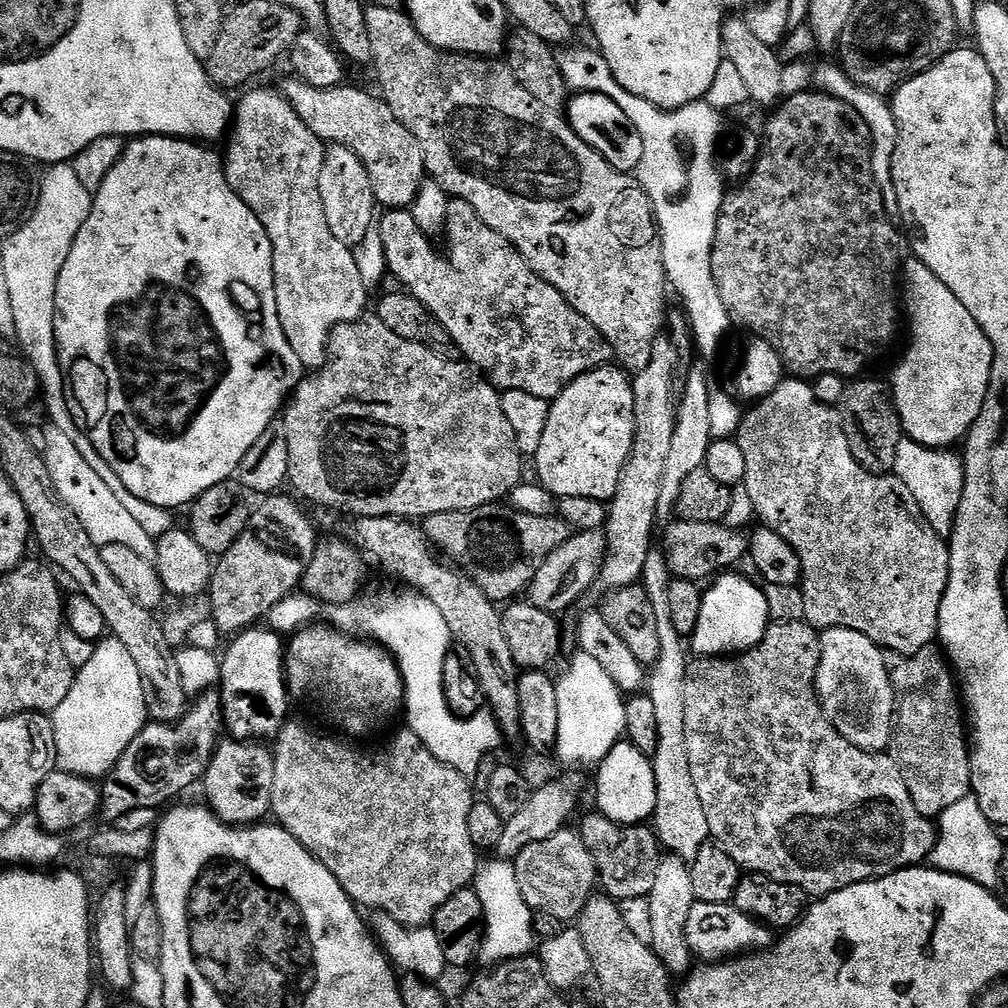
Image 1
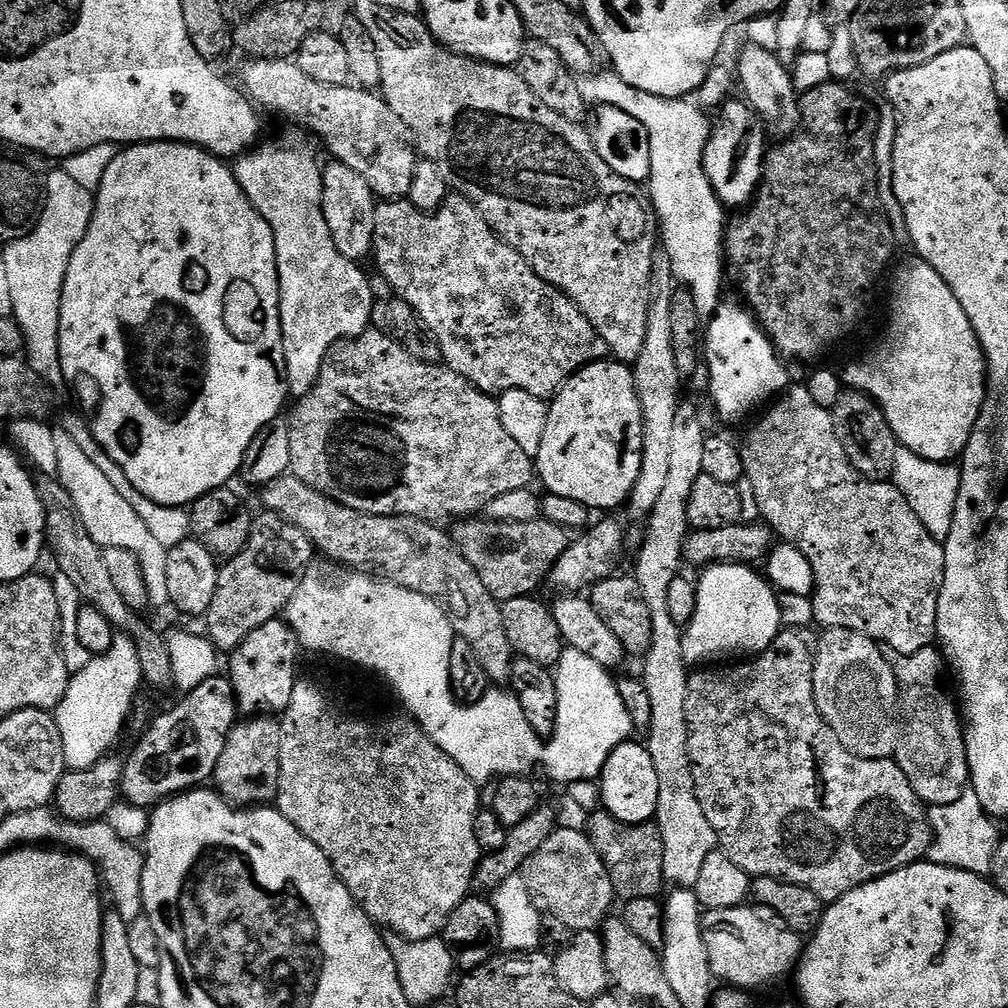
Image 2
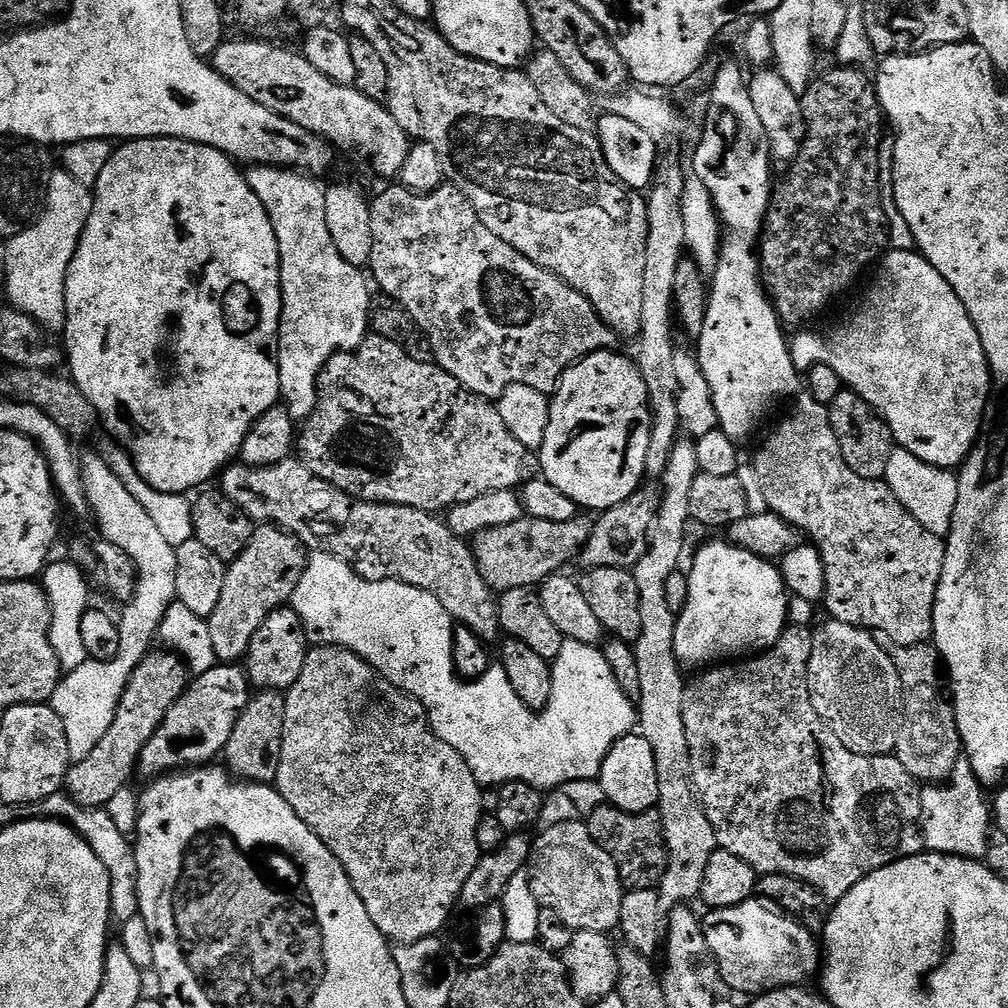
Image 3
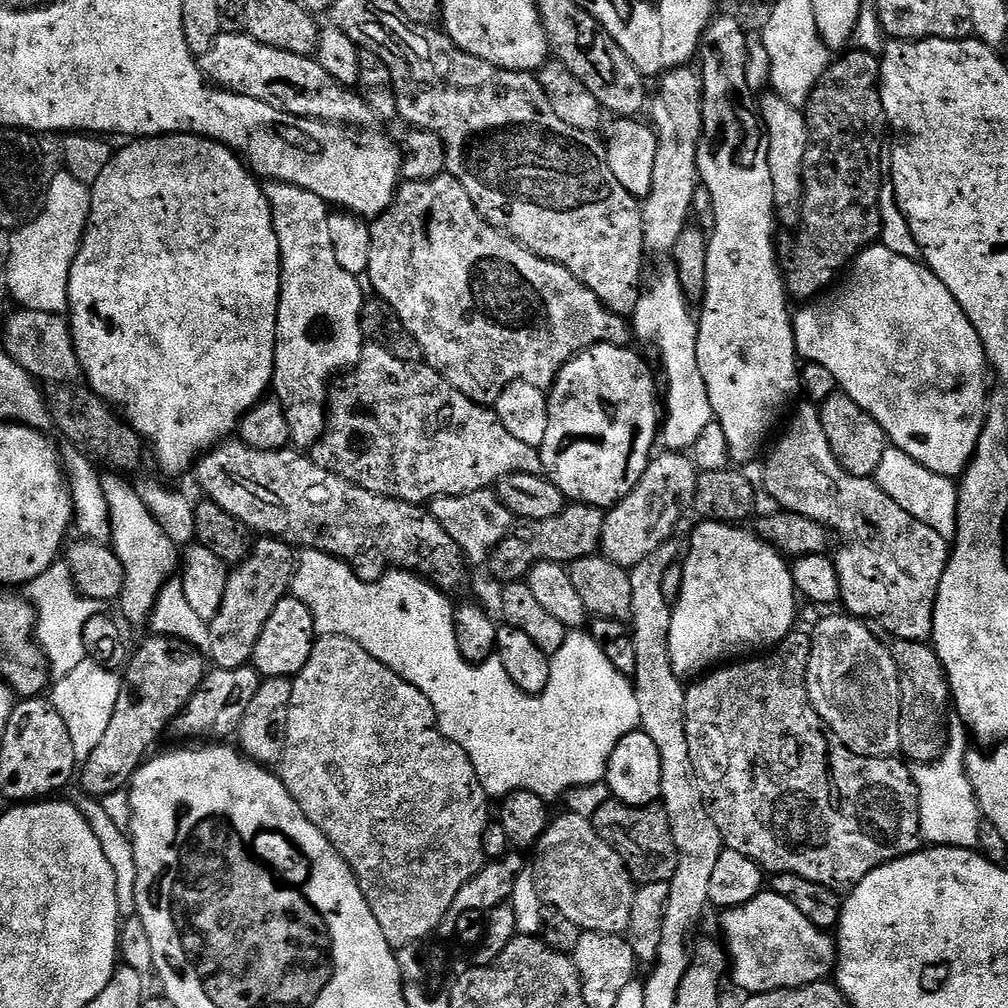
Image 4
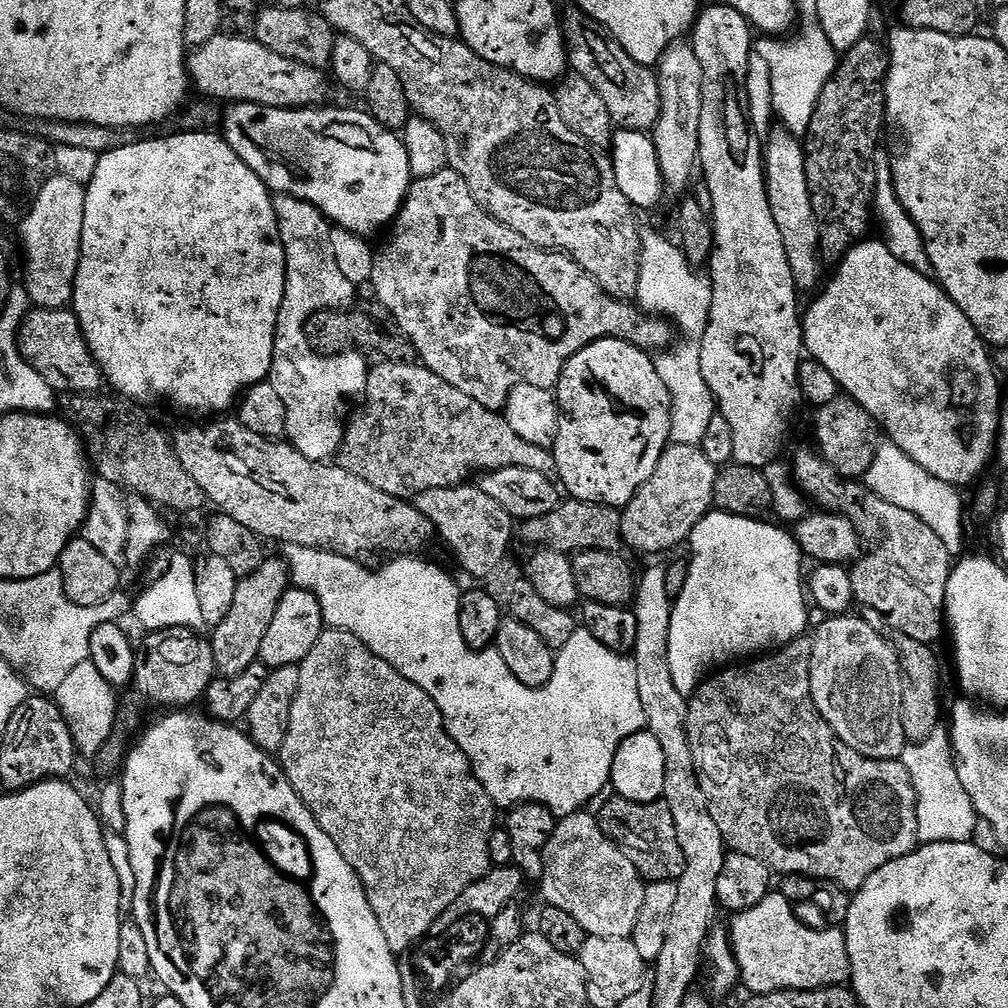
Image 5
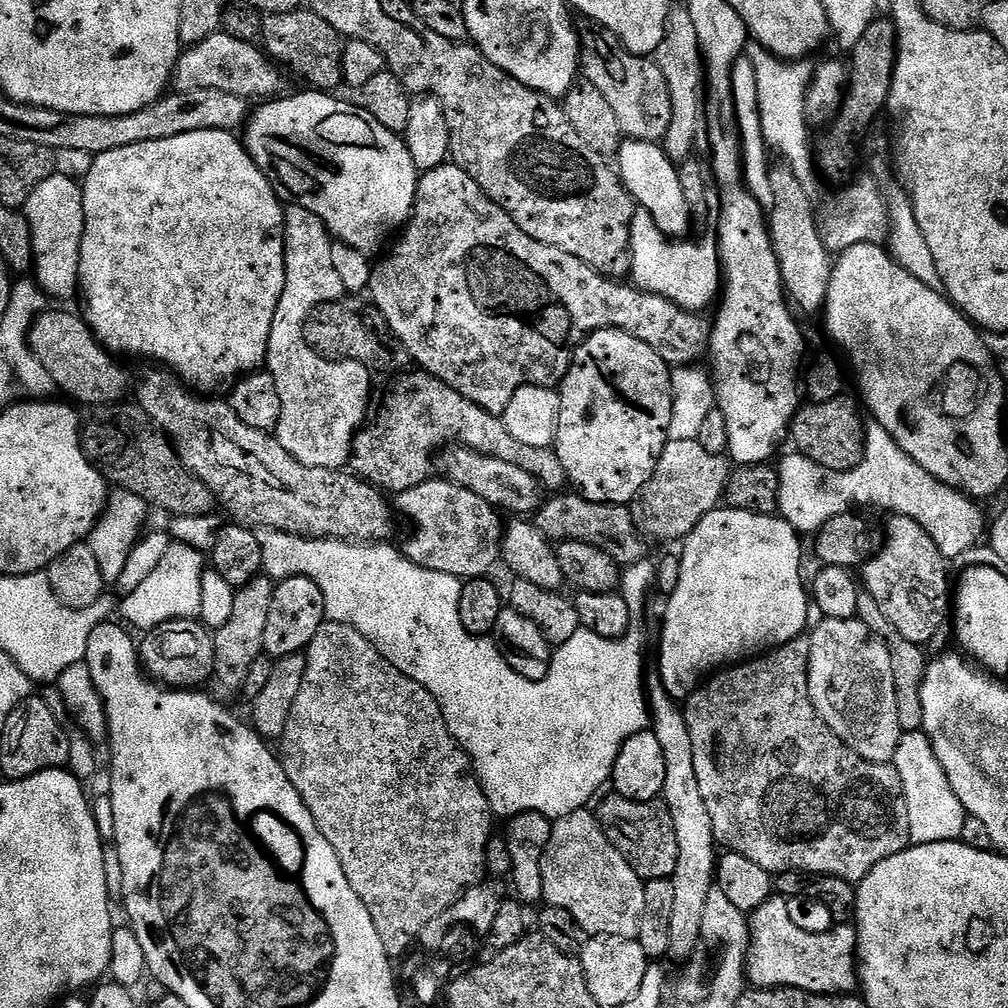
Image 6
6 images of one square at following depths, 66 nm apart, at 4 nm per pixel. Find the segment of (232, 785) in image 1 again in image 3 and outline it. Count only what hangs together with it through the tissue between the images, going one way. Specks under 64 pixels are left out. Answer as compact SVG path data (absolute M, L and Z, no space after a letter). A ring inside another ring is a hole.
M260 690L251 697L248 705L242 710L222 753L222 760L225 760L223 763L233 777L250 784L272 784L275 781L286 722L284 698L283 691Z

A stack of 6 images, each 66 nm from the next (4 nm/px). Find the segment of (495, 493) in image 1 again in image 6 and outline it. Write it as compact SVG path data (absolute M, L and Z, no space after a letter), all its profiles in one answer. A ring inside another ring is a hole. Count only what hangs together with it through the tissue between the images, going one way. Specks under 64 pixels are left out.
M412 370L412 373L410 373L409 376L402 377L401 380L393 386L392 393L385 398L384 405L380 408L380 413L378 413L376 417L375 416L376 413L371 417L370 422L365 423L364 427L356 433L356 441L352 443L352 459L350 461L350 468L351 471L355 473L355 475L359 476L361 480L366 480L368 483L376 485L377 488L383 490L385 493L399 494L405 492L406 490L410 490L414 486L418 486L422 482L426 482L433 475L432 455L435 454L436 448L441 447L440 449L443 449L449 442L459 442L463 445L463 447L472 448L475 452L481 452L487 456L493 456L502 462L510 462L510 466L518 466L521 470L526 470L526 474L534 474L534 478L539 480L545 489L556 488L552 490L560 490L563 489L560 487L565 487L565 485L568 484L566 470L562 470L562 462L558 458L558 454L552 448L535 448L534 446L526 446L522 442L517 442L515 438L510 435L510 430L506 430L506 426L504 425L501 417L490 414L486 410L482 410L474 402L470 402L462 394L458 394L458 390L454 390L450 386L446 386L443 382L441 382L441 380L428 375L428 373L423 370Z

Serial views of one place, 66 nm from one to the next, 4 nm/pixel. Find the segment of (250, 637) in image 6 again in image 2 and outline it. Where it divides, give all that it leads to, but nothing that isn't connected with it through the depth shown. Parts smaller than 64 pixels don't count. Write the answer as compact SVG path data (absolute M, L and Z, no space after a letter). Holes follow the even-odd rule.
M265 511L252 522L250 538L237 556L219 569L214 600L206 613L206 635L217 651L231 652L245 640L251 630L277 619L294 598L294 590L305 572L313 567L314 549L310 538L289 520Z

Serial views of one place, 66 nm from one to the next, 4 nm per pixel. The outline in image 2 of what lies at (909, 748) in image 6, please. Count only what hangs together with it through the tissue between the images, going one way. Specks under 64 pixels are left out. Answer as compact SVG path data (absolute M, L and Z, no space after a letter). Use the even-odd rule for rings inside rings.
M966 790L954 802L935 805L930 812L933 838L932 845L928 847L927 859L931 863L941 864L947 868L988 876L998 839L998 833L992 824L995 824L993 817L984 813L982 802L978 802L978 794L971 790Z

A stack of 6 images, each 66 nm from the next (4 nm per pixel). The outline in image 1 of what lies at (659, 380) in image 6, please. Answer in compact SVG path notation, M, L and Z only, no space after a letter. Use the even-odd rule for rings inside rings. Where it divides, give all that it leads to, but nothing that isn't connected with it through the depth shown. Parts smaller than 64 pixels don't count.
M605 366L582 374L551 401L546 430L542 430L542 446L538 446L534 457L535 479L557 498L594 498L601 502L611 501L632 453L635 429L634 390L629 373L616 366Z

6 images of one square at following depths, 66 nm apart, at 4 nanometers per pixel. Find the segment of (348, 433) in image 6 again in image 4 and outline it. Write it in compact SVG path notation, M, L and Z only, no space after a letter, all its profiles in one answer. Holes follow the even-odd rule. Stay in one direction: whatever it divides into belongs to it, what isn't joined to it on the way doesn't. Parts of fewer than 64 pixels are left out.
M268 182L263 185L263 190L272 211L272 225L274 234L278 234L280 247L280 301L276 319L276 357L272 388L275 399L279 400L280 405L286 410L291 443L297 449L311 450L324 436L328 419L330 381L337 374L355 368L360 355L364 353L366 337L360 328L360 315L366 303L365 285L354 274L342 270L338 257L334 255L328 221L330 206L326 201L318 198L318 194L310 194L310 190L302 190L293 184ZM319 324L324 327L324 332L328 335L325 340L312 336L312 331Z

